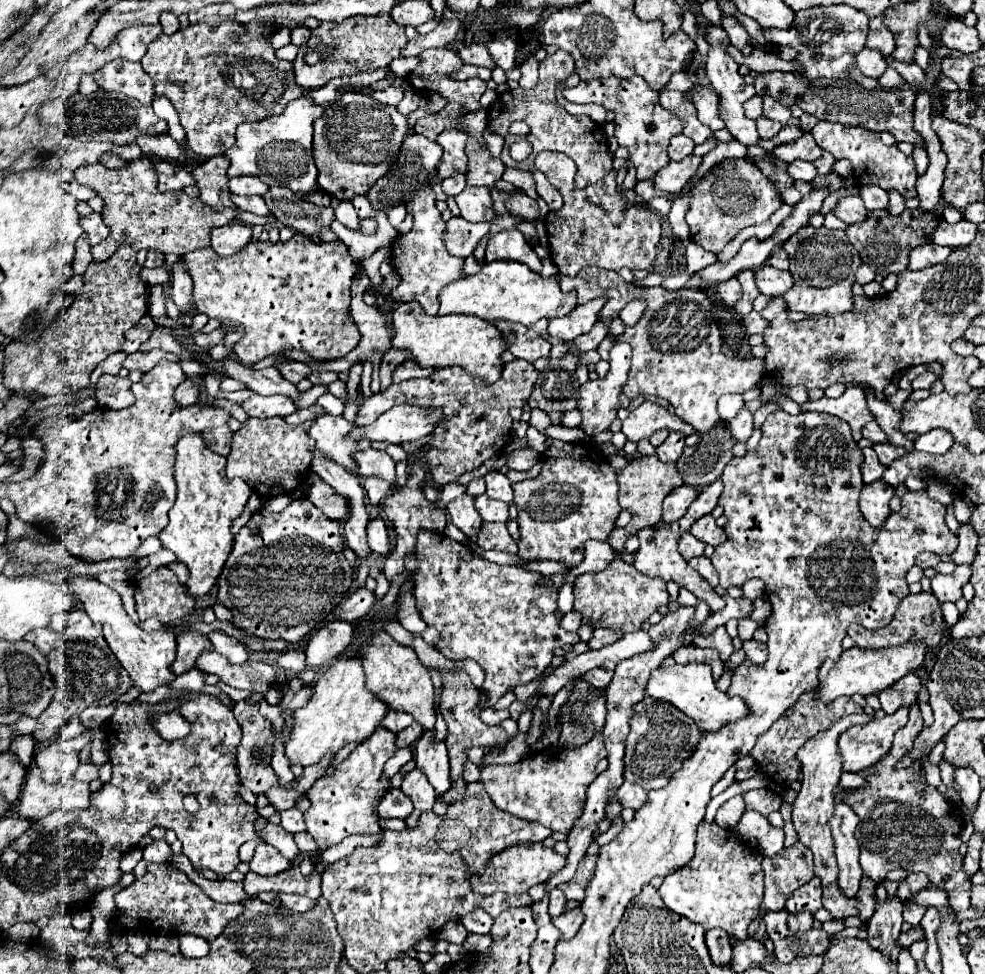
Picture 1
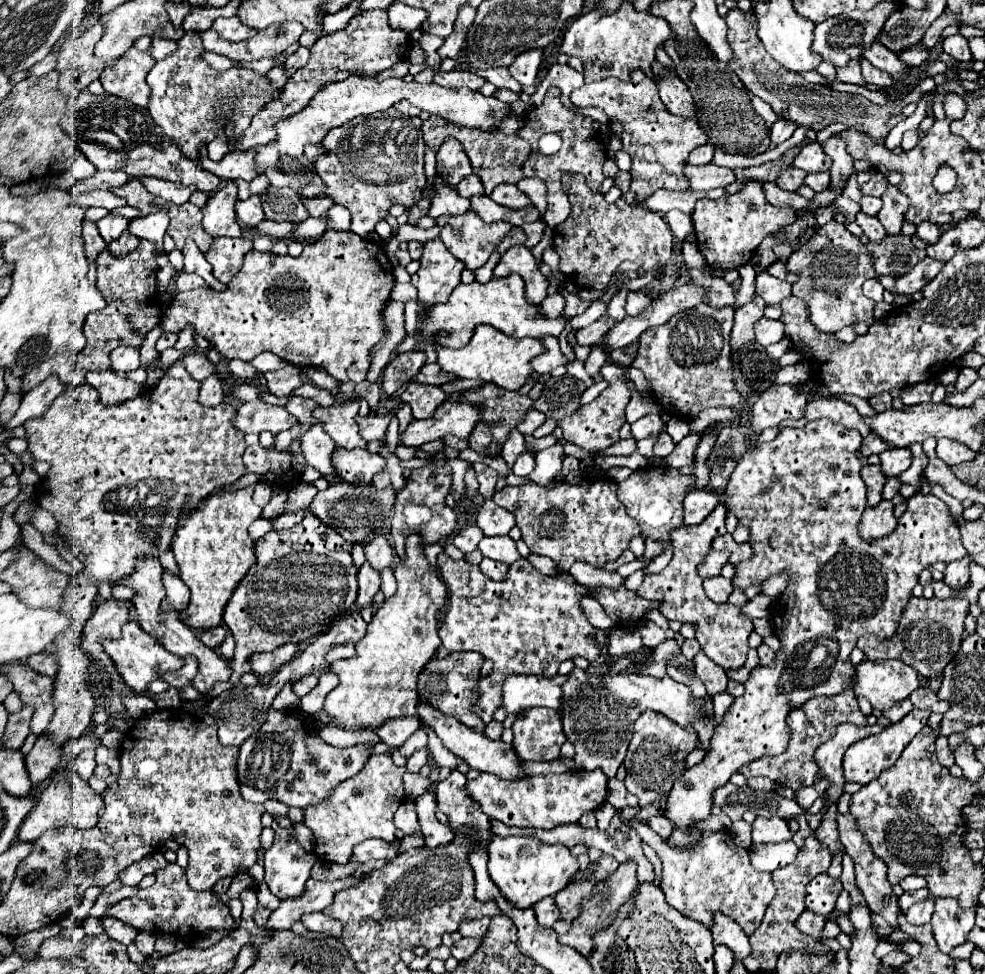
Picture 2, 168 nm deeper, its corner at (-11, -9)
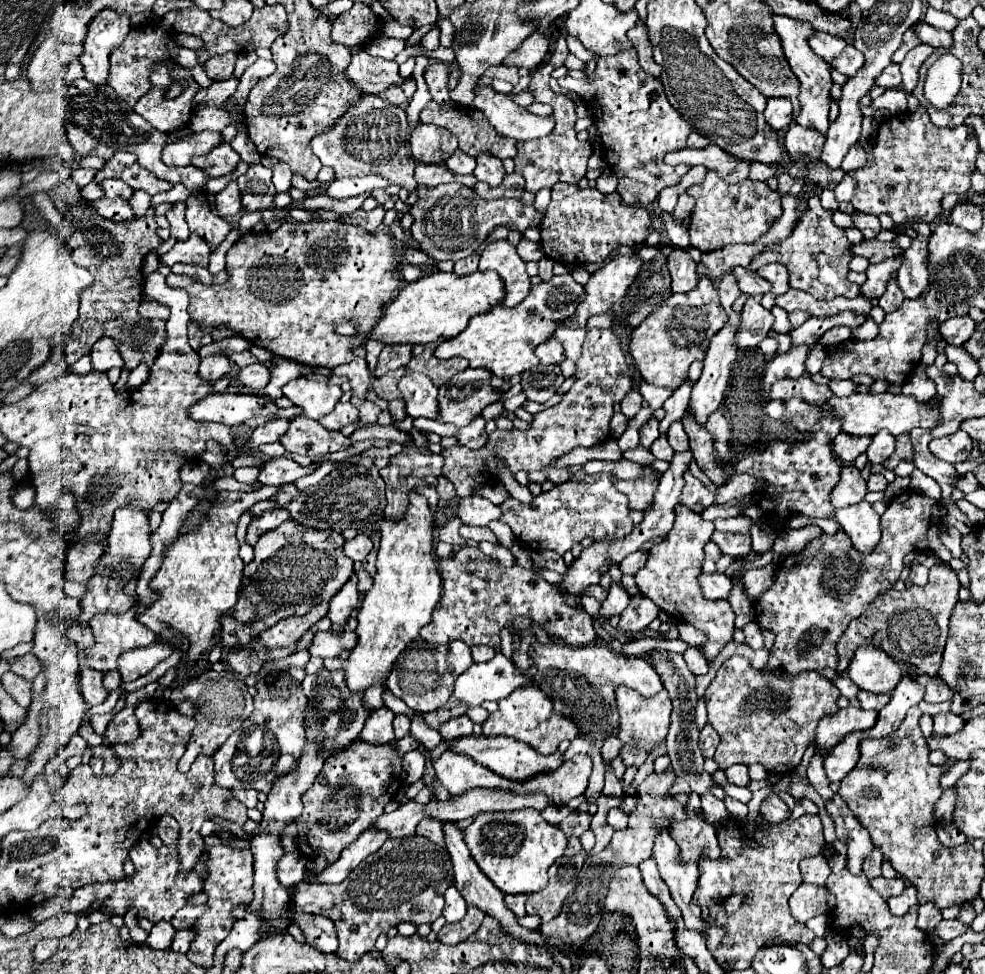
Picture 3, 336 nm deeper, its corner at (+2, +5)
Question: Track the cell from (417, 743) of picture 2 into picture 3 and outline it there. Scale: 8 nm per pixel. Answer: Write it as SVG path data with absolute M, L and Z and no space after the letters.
M395 715L393 727L395 727L395 737L397 739L403 739L405 735L409 735L409 719L405 715Z

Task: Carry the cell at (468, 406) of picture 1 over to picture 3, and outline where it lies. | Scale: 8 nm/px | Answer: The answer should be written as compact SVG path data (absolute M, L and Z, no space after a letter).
M337 403L333 413L321 417L321 425L325 425L325 429L339 431L341 427L353 423L355 419L359 419L359 411L351 403Z

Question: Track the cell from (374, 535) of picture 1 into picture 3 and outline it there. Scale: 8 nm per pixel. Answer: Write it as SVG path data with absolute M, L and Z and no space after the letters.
M357 535L351 541L345 541L345 555L353 561L363 561L373 549L373 543L367 535Z

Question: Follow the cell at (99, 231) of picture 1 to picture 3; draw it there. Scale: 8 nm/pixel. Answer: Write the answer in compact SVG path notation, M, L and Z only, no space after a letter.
M101 197L99 201L93 203L93 207L107 219L113 219L113 221L131 221L135 217L131 205L121 199L121 197L115 197L115 199L109 199L109 197Z

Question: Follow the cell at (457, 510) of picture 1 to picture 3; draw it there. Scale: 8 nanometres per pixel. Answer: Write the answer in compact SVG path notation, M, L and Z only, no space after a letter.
M457 517L449 519L449 521L439 529L439 541L451 543L451 545L455 545L455 547L463 547L463 545L465 545L465 539L459 535L459 527L461 527L461 519L457 519Z

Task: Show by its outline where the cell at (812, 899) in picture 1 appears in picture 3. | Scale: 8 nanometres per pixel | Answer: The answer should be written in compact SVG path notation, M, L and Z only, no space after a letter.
M823 855L803 859L799 863L799 869L801 869L801 875L803 875L805 883L813 883L813 885L819 885L819 887L825 885L825 879L831 873L831 869L827 865L827 859Z

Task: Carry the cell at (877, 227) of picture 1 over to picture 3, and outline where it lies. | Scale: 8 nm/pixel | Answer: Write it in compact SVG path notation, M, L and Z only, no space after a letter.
M871 239L871 241L863 241L859 245L853 245L851 251L855 255L861 255L865 257L869 263L881 263L889 257L895 257L901 253L899 247L895 247L895 243L879 243L877 239Z

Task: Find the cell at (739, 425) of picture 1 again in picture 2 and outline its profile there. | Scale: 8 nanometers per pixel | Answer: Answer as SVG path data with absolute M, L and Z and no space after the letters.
M772 385L752 407L752 431L762 433L782 419L800 419L806 411L806 393L792 385Z

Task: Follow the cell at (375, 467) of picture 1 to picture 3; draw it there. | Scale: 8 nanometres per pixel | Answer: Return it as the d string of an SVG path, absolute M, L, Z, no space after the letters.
M305 415L291 419L287 433L281 435L279 441L289 453L299 453L307 457L335 453L351 445L351 441L339 431L327 431L317 421Z

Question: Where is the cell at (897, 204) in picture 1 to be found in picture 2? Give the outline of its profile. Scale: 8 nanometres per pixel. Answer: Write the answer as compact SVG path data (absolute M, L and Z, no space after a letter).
M888 185L882 195L882 201L884 207L878 213L878 219L890 235L898 235L904 225L904 215L910 207L910 199L906 199L906 195L902 195L902 191L898 191L896 185Z

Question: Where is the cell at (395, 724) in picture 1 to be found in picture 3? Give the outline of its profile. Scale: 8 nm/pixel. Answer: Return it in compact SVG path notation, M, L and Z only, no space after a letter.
M387 707L375 709L367 717L363 733L359 735L359 739L369 743L369 745L387 745L387 743L393 743L395 741L393 717L395 717L395 713L391 713Z

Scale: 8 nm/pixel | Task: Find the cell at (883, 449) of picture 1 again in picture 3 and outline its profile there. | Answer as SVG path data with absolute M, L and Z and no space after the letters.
M881 431L871 439L871 445L867 449L867 457L871 463L883 463L885 459L891 457L895 451L895 437L889 431Z

